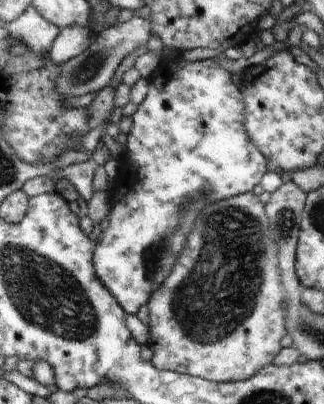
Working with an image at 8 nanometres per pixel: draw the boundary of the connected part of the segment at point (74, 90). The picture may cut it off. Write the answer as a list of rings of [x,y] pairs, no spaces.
[[[134,16],[117,25],[113,24],[101,34],[95,35],[94,41],[85,52],[62,65],[59,90],[63,90],[63,94],[67,94],[69,98],[85,96],[89,92],[100,92],[110,84],[115,70],[123,63],[123,59],[147,44],[151,36],[151,22],[141,16]]]

